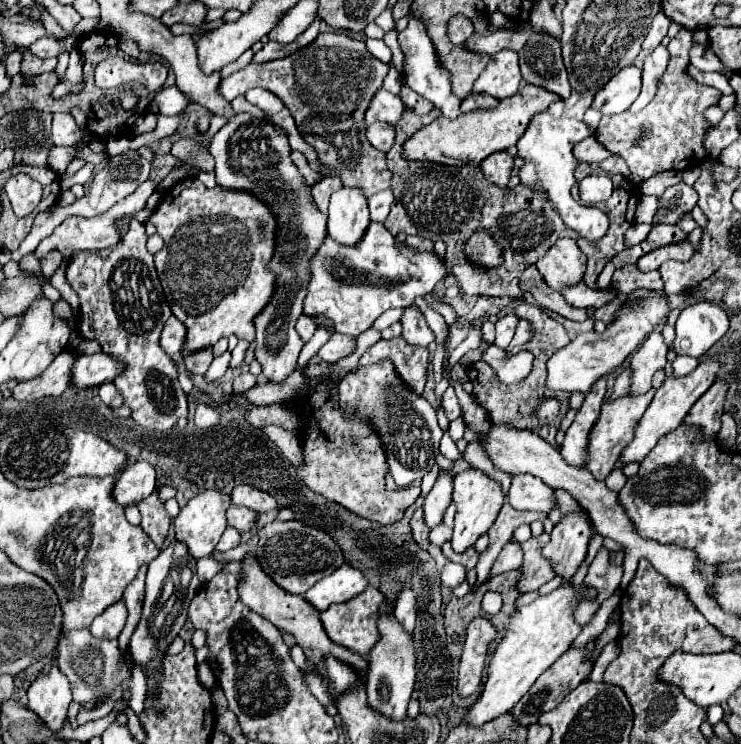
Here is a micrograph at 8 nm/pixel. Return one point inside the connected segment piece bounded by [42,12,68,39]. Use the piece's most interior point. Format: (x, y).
(53, 29)

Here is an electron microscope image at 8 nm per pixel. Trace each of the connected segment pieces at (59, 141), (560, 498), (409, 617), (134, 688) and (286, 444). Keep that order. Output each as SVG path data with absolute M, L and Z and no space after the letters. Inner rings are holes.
M54 114L52 120L52 140L54 146L74 146L82 140L82 128L74 122L72 114Z
M554 490L556 504L553 510L549 513L548 518L556 525L562 516L566 516L570 512L574 512L578 508L577 502L565 490Z
M404 588L396 600L396 608L394 608L394 616L400 622L400 626L412 634L414 630L414 622L416 622L416 596L412 594L412 590Z
M134 666L132 669L132 680L130 681L130 702L129 707L140 714L144 709L144 702L147 692L147 680L142 666Z
M268 426L268 428L262 428L276 444L278 448L286 454L286 458L296 466L296 468L302 468L304 466L304 456L302 456L302 440L292 434L292 432L286 432L284 428L280 426Z

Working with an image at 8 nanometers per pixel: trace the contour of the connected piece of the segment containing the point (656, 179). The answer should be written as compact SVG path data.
M672 170L672 172L662 172L662 174L656 174L656 176L648 178L648 180L644 180L644 182L640 184L640 190L642 190L644 194L662 196L668 186L674 186L674 184L678 184L680 180L682 180L682 174L676 172L676 170Z

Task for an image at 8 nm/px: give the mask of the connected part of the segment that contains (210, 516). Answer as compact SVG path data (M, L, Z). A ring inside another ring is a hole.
M204 490L204 492L198 492L194 498L190 498L188 504L176 516L176 520L174 520L176 538L188 544L188 550L196 560L210 556L212 550L216 548L222 532L226 530L226 510L228 510L228 506L230 506L228 494L218 492L218 490Z

